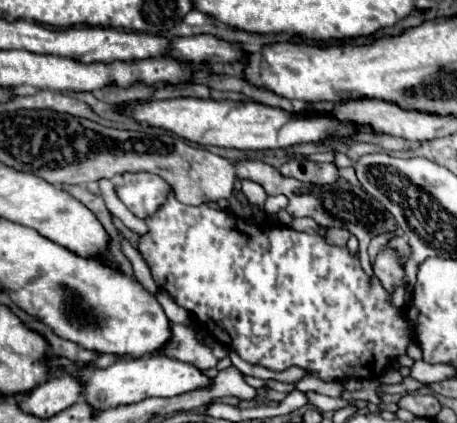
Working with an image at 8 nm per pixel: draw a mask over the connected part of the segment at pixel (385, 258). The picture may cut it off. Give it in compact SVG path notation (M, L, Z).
M388 248L380 250L372 268L374 268L374 276L380 280L382 288L388 294L394 292L394 288L404 282L404 268L400 268L396 256L392 256L392 252L388 252Z

